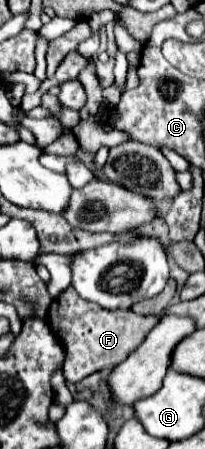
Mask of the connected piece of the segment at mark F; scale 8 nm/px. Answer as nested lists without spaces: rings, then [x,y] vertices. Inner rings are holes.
[[[68,286],[48,308],[48,328],[60,338],[66,352],[64,374],[68,382],[80,382],[86,376],[114,368],[128,358],[128,354],[146,338],[146,334],[160,322],[160,316],[140,316],[132,310],[104,310],[98,304],[90,304]]]

